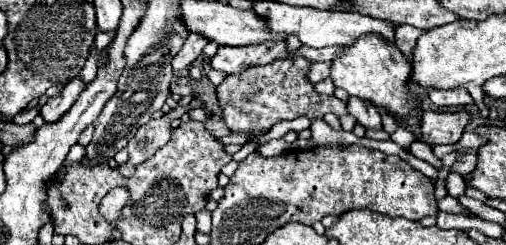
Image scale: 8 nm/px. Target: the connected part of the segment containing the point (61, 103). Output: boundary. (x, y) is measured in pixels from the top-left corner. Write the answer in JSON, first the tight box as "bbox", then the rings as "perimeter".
{"bbox":[40,79,82,123],"perimeter":[[[74,79],[66,85],[66,89],[62,93],[58,93],[56,97],[50,97],[46,101],[46,105],[42,105],[42,109],[40,109],[44,123],[56,123],[74,105],[74,99],[78,99],[80,91],[82,91],[82,81]]]}

